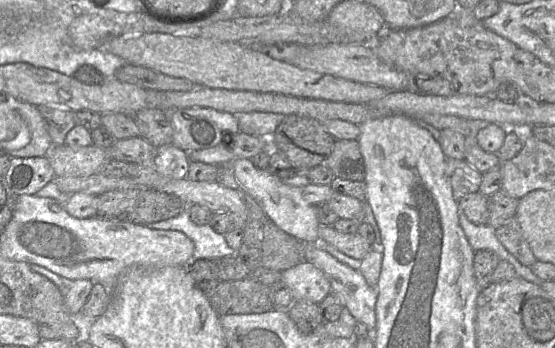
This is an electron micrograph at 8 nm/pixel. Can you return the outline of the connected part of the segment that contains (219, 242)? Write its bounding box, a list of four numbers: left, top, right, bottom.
[144,206,236,259]

